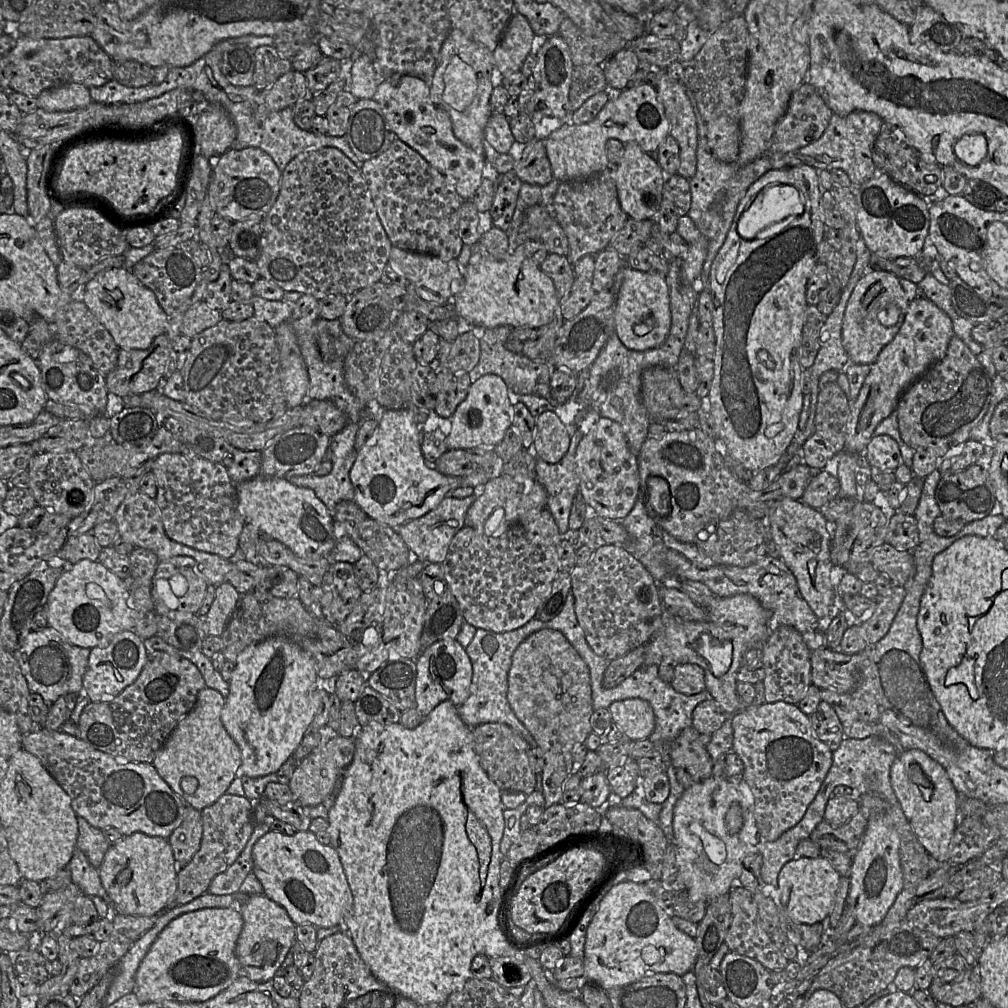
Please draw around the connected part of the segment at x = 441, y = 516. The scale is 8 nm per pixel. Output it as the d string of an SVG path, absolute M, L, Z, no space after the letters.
M477 485L474 487L472 495L461 499L448 495L425 515L410 520L398 527L396 532L410 550L413 558L428 563L442 564L452 538L465 526L466 513L472 503L483 493L483 489L484 485Z

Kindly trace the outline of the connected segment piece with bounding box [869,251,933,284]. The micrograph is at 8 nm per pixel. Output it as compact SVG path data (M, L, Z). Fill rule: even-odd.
M923 251L912 257L899 257L896 259L885 259L872 253L869 269L888 271L898 278L905 278L919 284L925 275L930 272L932 261L933 259Z

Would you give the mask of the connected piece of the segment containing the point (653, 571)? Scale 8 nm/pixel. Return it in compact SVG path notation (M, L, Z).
M639 495L630 513L621 520L627 533L625 550L638 560L658 583L694 580L705 584L716 596L749 594L770 613L770 631L780 625L795 628L802 635L819 630L820 620L802 597L795 576L780 558L765 555L747 567L715 563L697 545L677 540L649 516L644 495Z

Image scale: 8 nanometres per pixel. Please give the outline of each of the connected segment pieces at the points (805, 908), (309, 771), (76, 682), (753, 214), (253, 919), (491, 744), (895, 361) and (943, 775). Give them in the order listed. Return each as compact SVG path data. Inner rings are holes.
M796 857L786 863L778 875L780 904L789 917L801 924L825 921L832 909L841 875L823 858Z
M340 735L314 748L294 770L289 780L288 786L294 796L295 802L299 803L302 807L316 806L322 803L333 791L338 777L343 774L353 761L355 751L356 739Z
M47 626L31 631L22 646L12 655L18 661L31 693L37 693L50 706L60 697L83 692L83 676L91 649L68 642L57 630Z
M775 184L762 190L738 221L737 232L747 240L764 228L791 215L801 215L804 205L798 190L789 184Z
M264 894L250 895L248 900L243 905L238 906L238 908L244 922L235 949L241 969L240 976L245 976L255 982L269 981L274 977L284 961L287 952L296 941L296 925L292 922L283 907L269 899Z
M484 723L472 728L474 750L482 769L501 791L530 795L536 788L535 773L528 759L530 746L512 728L501 723Z
M919 294L909 302L898 333L871 365L859 396L851 406L844 450L864 454L876 426L896 409L903 392L932 364L945 356L954 335L951 318L930 299Z
M907 750L894 760L890 783L920 844L930 857L947 862L949 846L958 825L958 793L944 768L920 750Z

